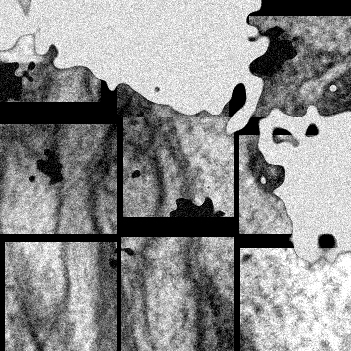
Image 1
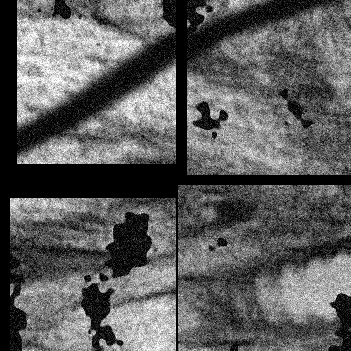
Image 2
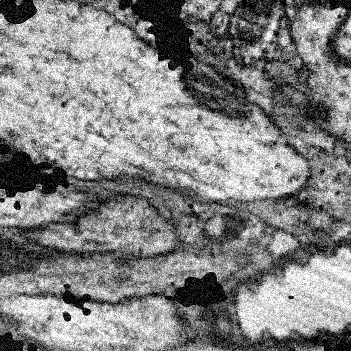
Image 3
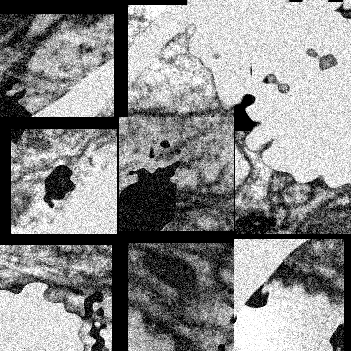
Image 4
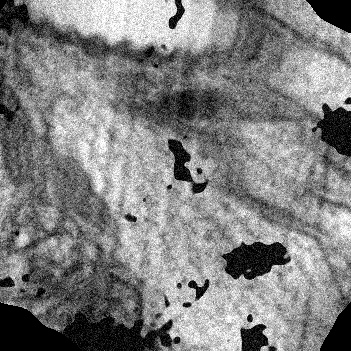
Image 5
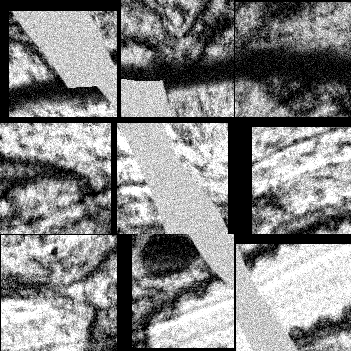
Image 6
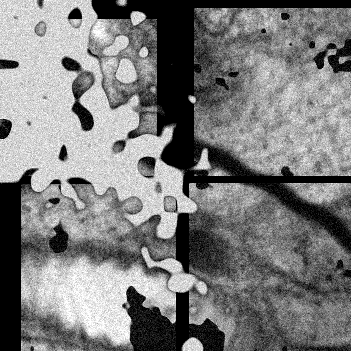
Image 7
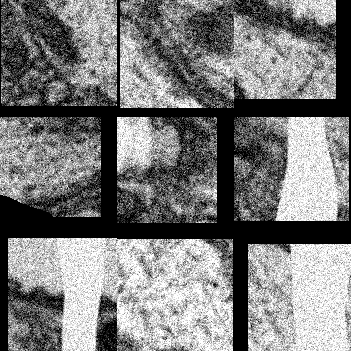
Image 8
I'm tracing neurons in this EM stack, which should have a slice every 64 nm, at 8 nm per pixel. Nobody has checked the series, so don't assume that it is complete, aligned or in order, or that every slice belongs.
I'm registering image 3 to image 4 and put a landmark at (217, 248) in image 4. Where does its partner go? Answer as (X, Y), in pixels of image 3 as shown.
(161, 219)

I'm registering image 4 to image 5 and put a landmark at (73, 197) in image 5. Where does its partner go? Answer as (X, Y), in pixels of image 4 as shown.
(314, 223)

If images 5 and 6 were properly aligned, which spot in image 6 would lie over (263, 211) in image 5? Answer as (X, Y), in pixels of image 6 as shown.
(64, 168)

